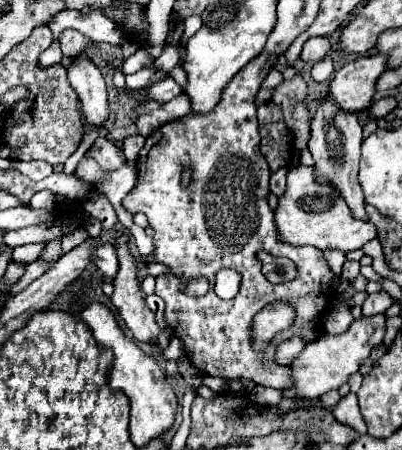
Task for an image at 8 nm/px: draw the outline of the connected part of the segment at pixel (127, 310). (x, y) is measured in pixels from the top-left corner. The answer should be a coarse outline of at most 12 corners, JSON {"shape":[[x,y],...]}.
{"shape":[[127,237],[115,241],[119,273],[111,303],[133,337],[159,337],[153,311],[145,305],[135,257]]}

